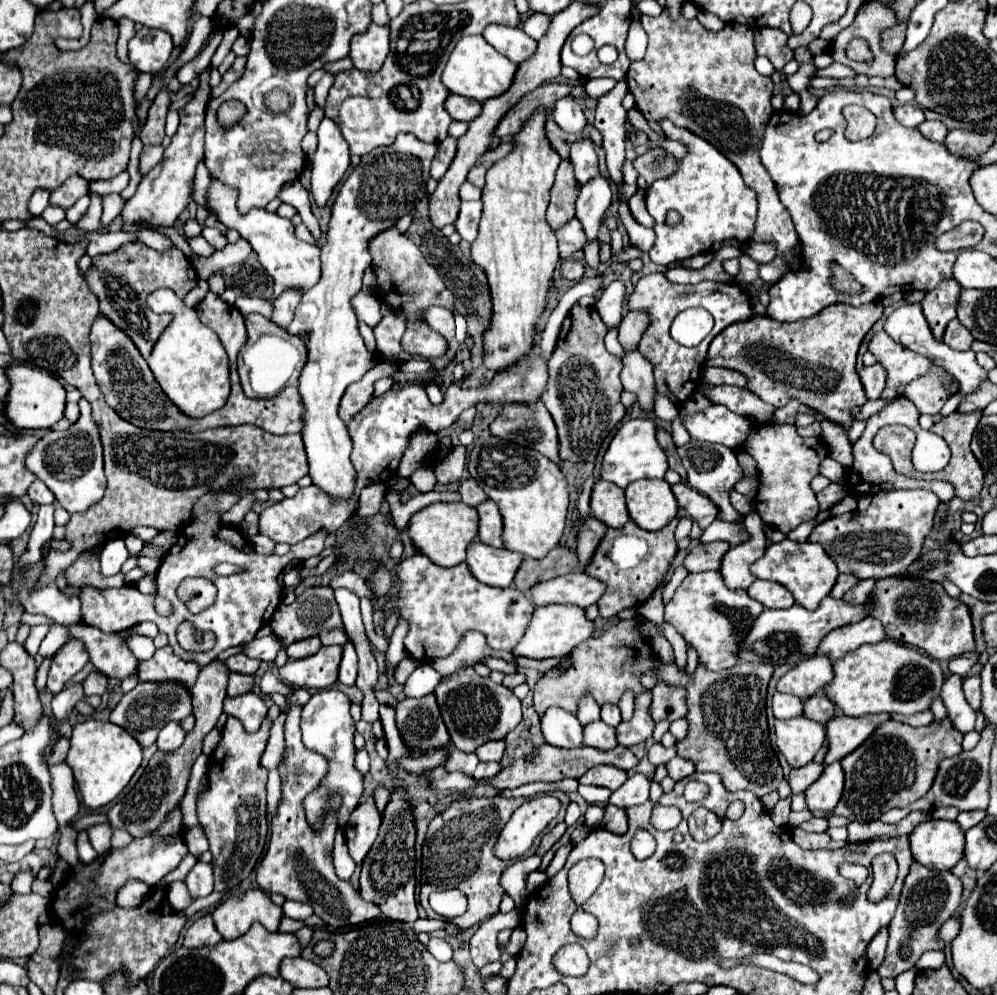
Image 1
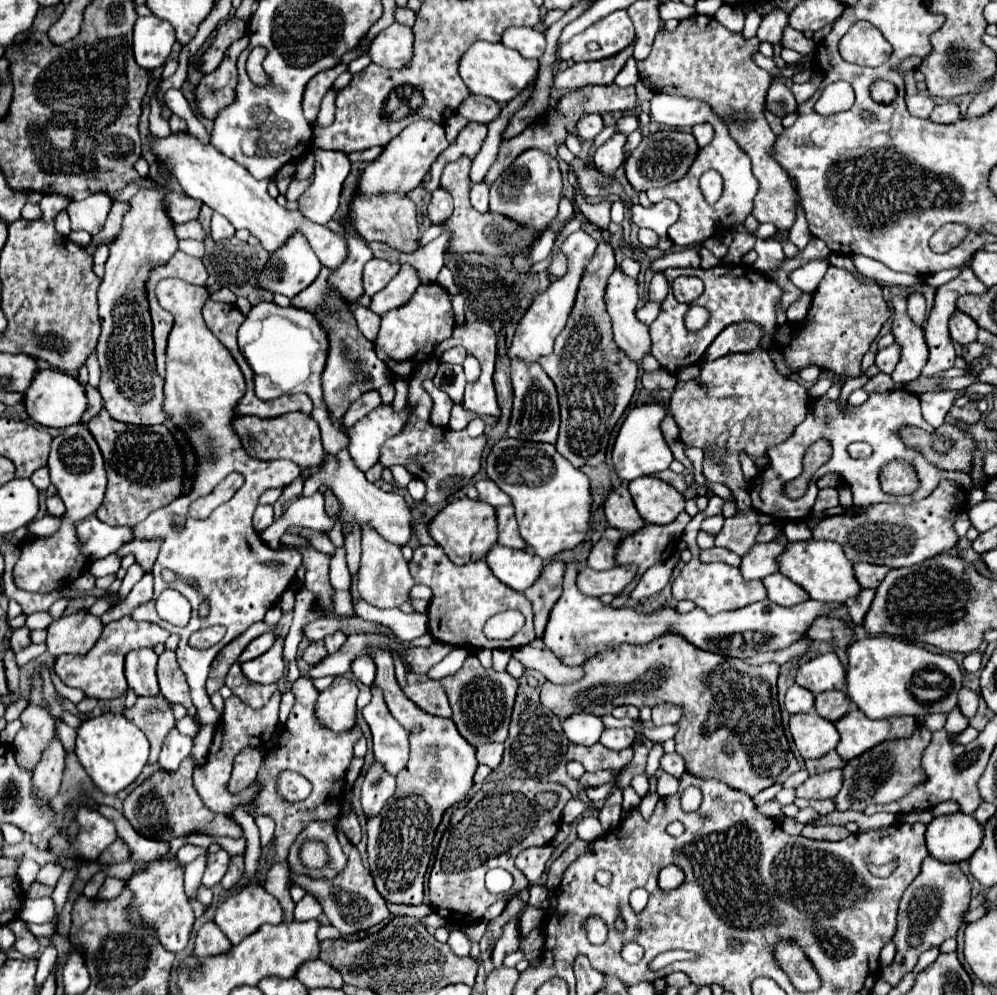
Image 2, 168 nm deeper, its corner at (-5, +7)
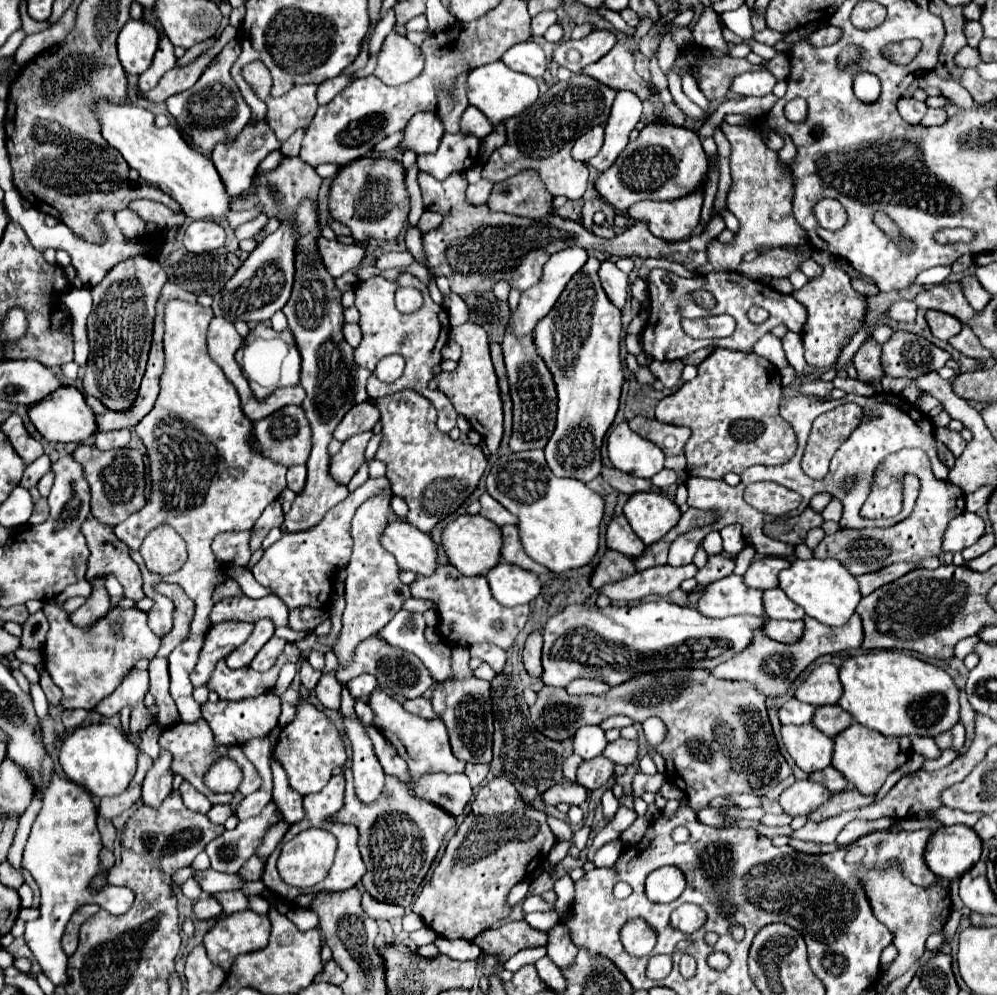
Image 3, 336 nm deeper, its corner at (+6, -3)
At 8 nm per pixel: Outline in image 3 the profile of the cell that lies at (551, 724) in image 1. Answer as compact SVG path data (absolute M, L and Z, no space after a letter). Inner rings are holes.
M581 727L573 737L573 749L583 759L595 759L607 747L607 739L601 727Z

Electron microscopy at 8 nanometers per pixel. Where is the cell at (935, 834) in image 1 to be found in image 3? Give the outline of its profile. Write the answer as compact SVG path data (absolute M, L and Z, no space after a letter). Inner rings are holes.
M967 825L941 827L927 843L925 861L935 875L953 881L977 863L981 845L979 835Z

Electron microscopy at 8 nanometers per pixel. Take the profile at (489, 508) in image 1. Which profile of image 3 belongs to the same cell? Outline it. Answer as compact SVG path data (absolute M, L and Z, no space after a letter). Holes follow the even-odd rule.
M505 525L501 529L503 529L503 561L513 563L513 565L517 565L521 569L527 569L527 571L533 571L533 573L549 573L547 567L535 563L523 551L523 545L521 545L521 539L519 539L519 531L517 531L515 525Z

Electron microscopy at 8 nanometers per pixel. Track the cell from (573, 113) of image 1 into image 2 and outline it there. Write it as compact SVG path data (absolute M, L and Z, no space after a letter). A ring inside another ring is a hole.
M586 113L586 117L582 117L582 121L578 121L576 129L578 129L578 135L582 139L592 141L604 129L604 123L602 123L602 117L598 113L590 113L590 115Z

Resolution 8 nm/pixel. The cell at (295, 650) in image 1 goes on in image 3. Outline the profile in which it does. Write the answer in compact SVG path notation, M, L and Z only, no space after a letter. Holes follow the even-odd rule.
M303 661L301 669L299 669L299 677L301 677L301 685L305 689L313 691L315 685L317 685L317 681L319 681L319 677L321 677L321 671L315 671L307 661Z

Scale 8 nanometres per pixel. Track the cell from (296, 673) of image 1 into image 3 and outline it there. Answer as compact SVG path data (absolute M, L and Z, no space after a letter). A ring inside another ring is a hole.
M379 637L365 639L357 645L353 663L345 669L343 667L337 669L337 681L341 685L345 685L363 673L377 675L381 689L385 689L385 693L391 697L415 699L415 697L421 697L425 691L431 689L431 675L429 675L427 667L423 667L423 663L419 659L415 659L415 655L411 655L399 647L391 647L389 643L383 643L383 639L379 639Z

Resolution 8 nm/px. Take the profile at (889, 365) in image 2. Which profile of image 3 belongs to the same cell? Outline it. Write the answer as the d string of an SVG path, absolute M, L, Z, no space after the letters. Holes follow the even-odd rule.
M895 331L889 341L883 343L881 355L885 375L913 381L927 371L939 371L949 359L951 355L947 351L909 331Z

